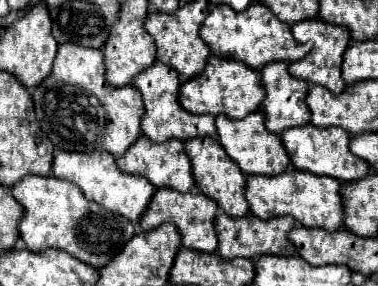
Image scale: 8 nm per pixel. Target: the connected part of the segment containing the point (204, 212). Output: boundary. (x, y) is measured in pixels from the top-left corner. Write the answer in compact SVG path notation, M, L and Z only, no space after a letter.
M159 189L153 197L153 205L149 205L149 213L145 213L145 221L141 221L141 227L149 231L149 229L157 229L161 223L175 223L177 229L181 229L183 247L197 249L203 253L215 253L217 243L219 243L217 231L213 225L217 209L219 205L199 191L179 193L175 189Z

